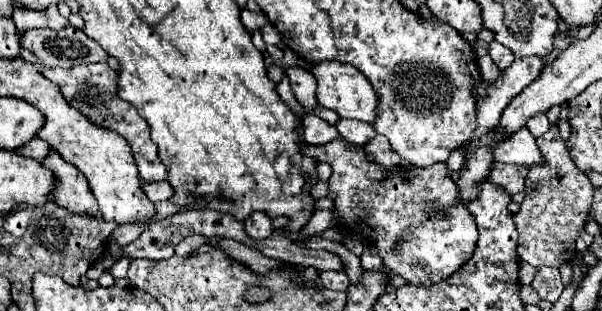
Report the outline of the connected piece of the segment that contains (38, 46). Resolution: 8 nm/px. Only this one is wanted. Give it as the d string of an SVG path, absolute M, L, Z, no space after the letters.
M66 26L62 30L28 30L20 36L20 42L44 66L72 68L78 64L108 60L108 54L100 48L100 44L74 26Z

